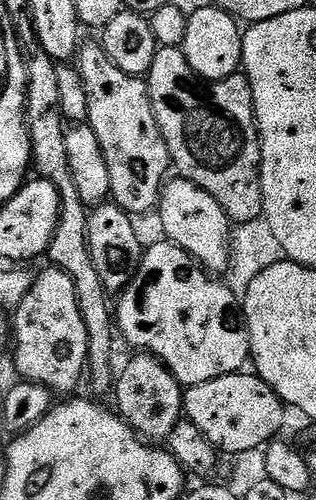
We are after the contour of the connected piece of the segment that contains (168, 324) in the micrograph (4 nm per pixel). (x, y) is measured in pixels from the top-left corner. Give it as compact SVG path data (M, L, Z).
M169 240L142 251L142 259L133 271L126 289L117 295L116 330L133 349L154 355L176 376L184 388L208 384L220 376L237 374L247 369L250 357L250 337L246 335L243 315L240 313L240 298L229 290L225 281L203 270L187 250L181 250Z

